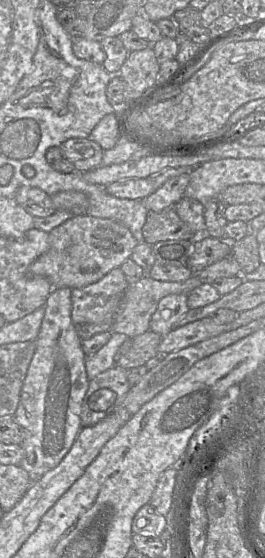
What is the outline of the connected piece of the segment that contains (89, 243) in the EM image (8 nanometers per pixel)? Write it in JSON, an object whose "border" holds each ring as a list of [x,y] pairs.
{"border":[[[90,214],[68,219],[49,233],[49,249],[29,267],[31,276],[45,277],[53,288],[81,288],[99,281],[112,269],[131,258],[138,244],[130,230],[119,221]]]}

